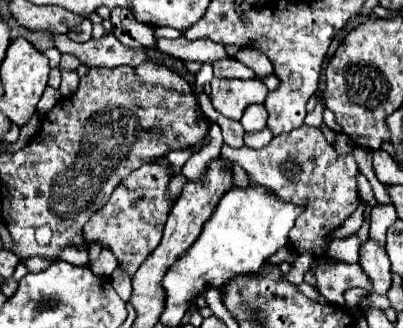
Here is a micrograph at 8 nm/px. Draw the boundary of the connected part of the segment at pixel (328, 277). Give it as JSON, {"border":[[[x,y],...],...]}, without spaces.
{"border":[[[316,258],[312,264],[312,272],[316,274],[320,294],[334,306],[344,304],[342,294],[348,288],[362,288],[368,294],[372,292],[372,282],[368,282],[368,276],[360,270],[358,264]]]}

